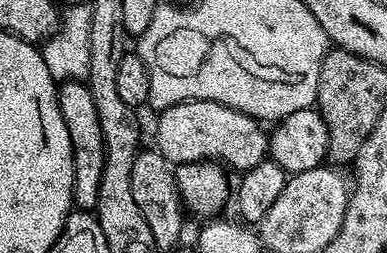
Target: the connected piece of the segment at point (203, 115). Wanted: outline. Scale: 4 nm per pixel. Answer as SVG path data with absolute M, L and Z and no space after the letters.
M183 101L159 110L154 148L177 167L196 162L215 162L229 170L258 167L268 157L268 133L265 126L237 109L217 101Z

